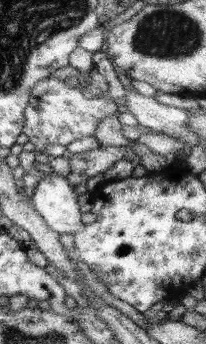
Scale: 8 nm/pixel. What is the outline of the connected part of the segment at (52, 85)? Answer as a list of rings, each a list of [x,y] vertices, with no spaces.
[[[90,73],[88,75],[88,80],[85,80],[82,76],[80,77],[82,80],[78,86],[69,86],[64,80],[54,77],[47,77],[35,83],[31,96],[29,97],[29,106],[27,106],[24,112],[24,127],[22,130],[22,133],[29,137],[29,142],[35,145],[35,149],[33,151],[23,150],[18,155],[20,165],[26,170],[33,168],[35,154],[42,152],[46,146],[50,144],[62,144],[68,147],[72,142],[77,142],[81,140],[81,138],[85,138],[85,136],[94,136],[95,129],[103,118],[107,118],[107,116],[111,116],[111,114],[117,114],[117,106],[120,103],[117,100],[107,98],[107,92],[100,97],[90,97],[83,92],[84,88],[86,88],[91,81]]]

